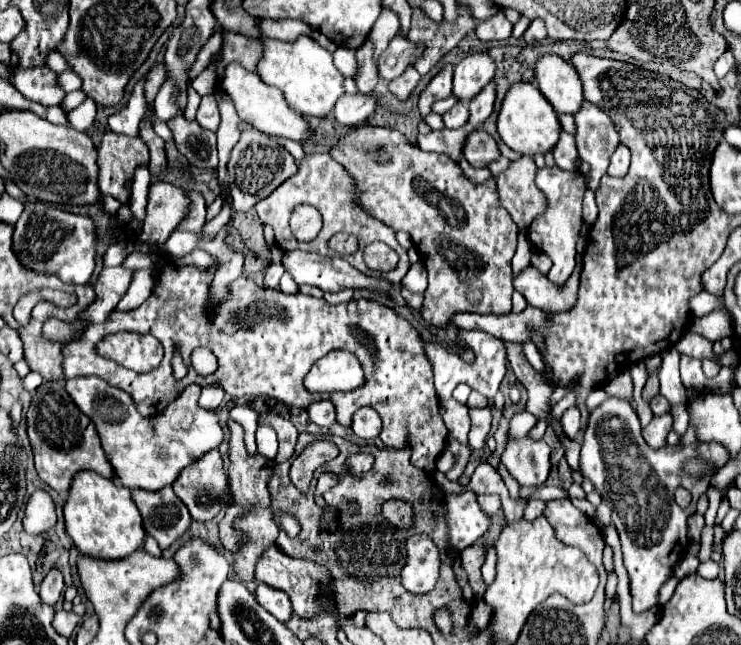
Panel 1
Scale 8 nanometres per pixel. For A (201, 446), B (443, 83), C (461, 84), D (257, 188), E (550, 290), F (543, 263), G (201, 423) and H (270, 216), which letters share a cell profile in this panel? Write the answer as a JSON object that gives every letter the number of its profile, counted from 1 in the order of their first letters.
{"A":1,"B":2,"C":3,"D":4,"E":5,"F":6,"G":1,"H":7}

